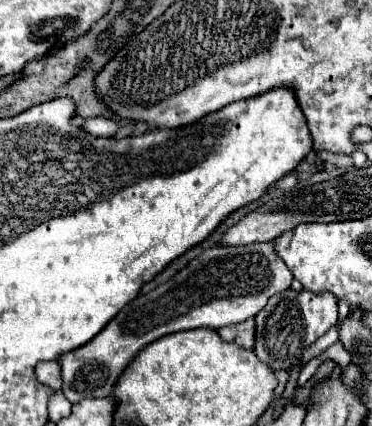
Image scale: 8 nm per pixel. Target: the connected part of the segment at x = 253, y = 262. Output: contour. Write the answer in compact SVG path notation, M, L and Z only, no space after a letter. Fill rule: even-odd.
M271 243L249 247L211 247L195 257L185 269L173 275L147 295L127 303L89 343L59 355L63 393L71 403L87 397L107 397L123 373L123 367L149 343L185 329L219 329L255 317L267 301L291 287L293 275L277 259Z

